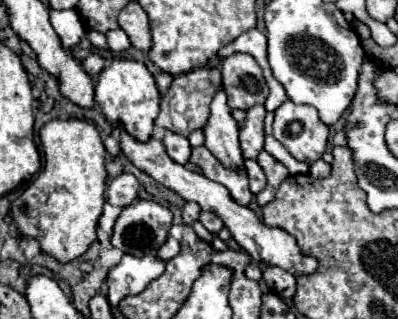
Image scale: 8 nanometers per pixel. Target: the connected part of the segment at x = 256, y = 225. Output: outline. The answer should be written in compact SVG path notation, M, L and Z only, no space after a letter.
M114 124L114 130L120 134L120 150L122 154L136 166L140 168L142 172L150 174L156 182L164 184L166 188L178 192L184 200L192 200L192 202L198 202L202 210L210 210L214 212L222 222L224 226L230 230L230 234L234 236L234 240L252 256L252 260L256 262L264 262L264 264L270 264L270 266L280 266L282 270L294 274L294 276L308 276L308 274L314 274L316 268L318 268L318 262L314 256L310 254L304 254L300 248L298 248L298 242L294 240L294 236L290 236L286 230L282 228L274 228L274 226L266 226L258 214L254 210L250 210L248 206L240 206L238 202L234 202L234 198L230 196L228 188L206 178L204 174L198 174L198 172L192 172L188 168L184 168L182 164L174 164L174 160L170 160L170 156L166 156L166 148L162 144L162 140L158 138L150 138L146 142L138 142L134 140L134 136L130 136L122 124Z

